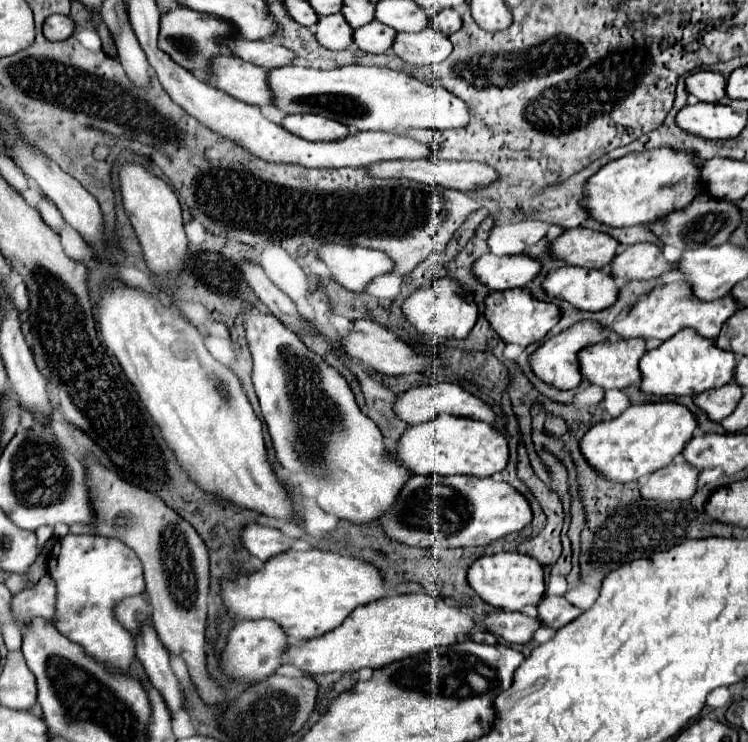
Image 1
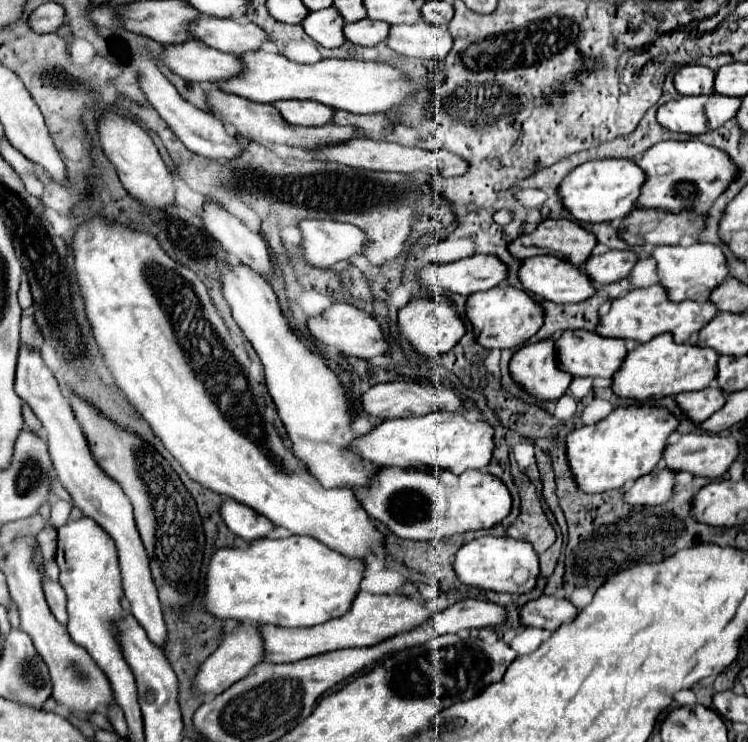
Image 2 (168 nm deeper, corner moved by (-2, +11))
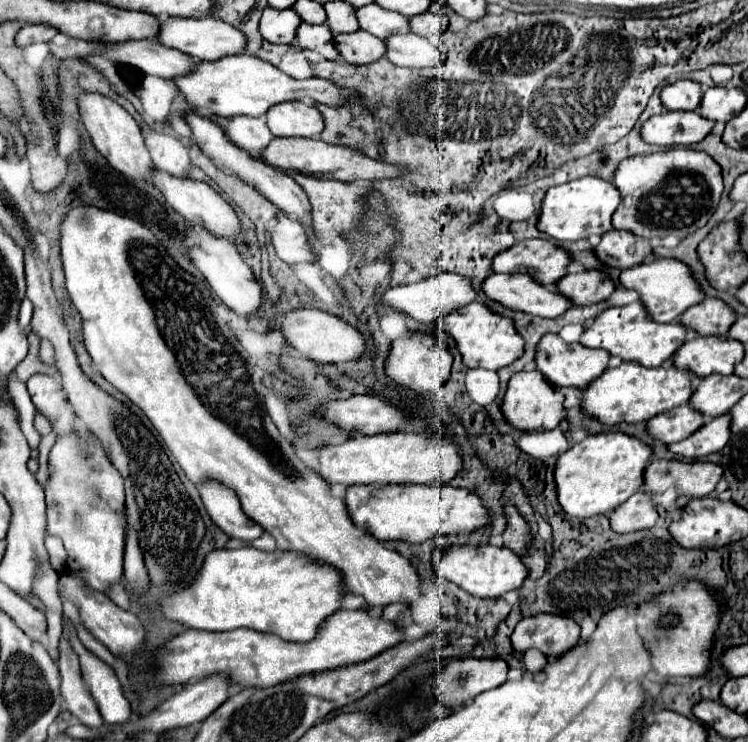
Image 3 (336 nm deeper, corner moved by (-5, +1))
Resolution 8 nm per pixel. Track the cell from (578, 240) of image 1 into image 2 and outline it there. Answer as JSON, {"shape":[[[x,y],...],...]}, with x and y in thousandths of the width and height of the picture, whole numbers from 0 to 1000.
{"shape":[[[727,296],[727,299],[722,299],[717,305],[714,313],[698,315],[690,323],[684,323],[679,329],[679,337],[693,350],[701,350],[701,348],[709,348],[709,345],[719,345],[719,342],[738,342],[738,345],[746,345],[751,350],[759,350],[767,358],[778,358],[781,350],[794,337],[794,332],[797,332],[794,315],[783,313],[781,307],[775,307],[773,299],[767,299],[767,296]]]}

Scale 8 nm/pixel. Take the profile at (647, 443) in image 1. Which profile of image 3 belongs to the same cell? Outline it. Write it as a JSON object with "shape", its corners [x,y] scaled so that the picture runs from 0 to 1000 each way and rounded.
{"shape":[[[803,582],[782,590],[745,617],[742,650],[745,668],[758,693],[769,698],[787,698],[811,693],[860,655],[860,639],[873,615],[873,604],[836,582]]]}

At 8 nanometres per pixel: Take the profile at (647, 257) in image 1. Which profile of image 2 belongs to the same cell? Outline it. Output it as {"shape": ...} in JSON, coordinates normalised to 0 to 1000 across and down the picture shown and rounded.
{"shape":[[[813,337],[807,342],[789,345],[775,364],[794,380],[794,383],[816,383],[832,375],[840,375],[845,358],[853,348],[837,337]]]}

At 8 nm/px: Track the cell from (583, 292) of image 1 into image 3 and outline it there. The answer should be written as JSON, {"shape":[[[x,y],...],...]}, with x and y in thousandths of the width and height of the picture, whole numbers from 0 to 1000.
{"shape":[[[659,369],[646,380],[646,391],[680,418],[723,429],[747,429],[766,412],[745,388],[723,383],[707,369]]]}

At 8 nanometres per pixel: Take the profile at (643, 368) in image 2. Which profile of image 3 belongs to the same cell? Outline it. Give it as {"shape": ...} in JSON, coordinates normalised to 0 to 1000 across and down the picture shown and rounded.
{"shape":[[[833,488],[828,496],[811,496],[809,504],[803,504],[795,515],[790,515],[782,526],[779,526],[779,555],[785,561],[793,561],[798,563],[801,569],[806,571],[830,571],[830,569],[865,569],[870,566],[873,561],[884,558],[884,555],[892,555],[902,547],[910,547],[910,544],[918,544],[924,531],[926,531],[926,515],[932,512],[929,504],[921,504],[921,499],[916,496],[905,496],[902,491],[892,493],[892,499],[884,493],[884,496],[862,496],[852,488]]]}

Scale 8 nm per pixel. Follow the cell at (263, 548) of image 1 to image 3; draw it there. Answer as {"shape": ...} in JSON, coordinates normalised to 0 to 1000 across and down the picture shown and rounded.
{"shape":[[[271,650],[263,658],[277,685],[277,693],[306,725],[320,725],[333,733],[354,717],[352,709],[346,709],[344,704],[325,693],[317,668],[309,666],[293,650]]]}

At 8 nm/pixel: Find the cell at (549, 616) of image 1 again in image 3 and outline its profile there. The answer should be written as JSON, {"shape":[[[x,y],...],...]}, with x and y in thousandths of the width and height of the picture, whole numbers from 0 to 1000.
{"shape":[[[718,827],[699,833],[683,857],[691,876],[723,876],[729,884],[750,884],[774,865],[774,841],[747,827]]]}

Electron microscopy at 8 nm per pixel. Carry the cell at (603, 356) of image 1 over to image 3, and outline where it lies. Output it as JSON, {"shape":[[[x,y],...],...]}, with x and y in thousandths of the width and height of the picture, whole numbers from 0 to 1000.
{"shape":[[[731,450],[723,456],[718,466],[718,496],[729,504],[729,509],[745,523],[785,523],[798,507],[803,507],[814,491],[817,477],[809,472],[785,469],[779,464],[758,464],[745,450]]]}

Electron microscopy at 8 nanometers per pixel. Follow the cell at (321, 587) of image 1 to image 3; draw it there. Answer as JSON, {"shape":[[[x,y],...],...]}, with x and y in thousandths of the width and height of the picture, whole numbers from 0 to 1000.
{"shape":[[[325,736],[317,741],[298,739],[279,744],[258,787],[234,803],[218,806],[215,819],[226,836],[242,838],[250,846],[261,849],[301,852],[314,846],[338,846],[346,852],[370,854],[386,865],[413,865],[424,857],[432,836],[456,819],[459,803],[461,803],[459,774],[451,765],[386,741],[352,744],[338,736]]]}

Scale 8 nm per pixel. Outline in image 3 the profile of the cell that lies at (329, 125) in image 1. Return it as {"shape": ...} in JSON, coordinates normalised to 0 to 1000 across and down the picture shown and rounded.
{"shape":[[[381,137],[365,143],[357,151],[357,167],[365,183],[424,186],[434,173],[429,151],[408,137]]]}

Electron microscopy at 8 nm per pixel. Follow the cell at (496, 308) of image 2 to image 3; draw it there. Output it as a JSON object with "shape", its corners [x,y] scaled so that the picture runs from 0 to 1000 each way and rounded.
{"shape":[[[630,407],[616,418],[608,418],[606,423],[590,429],[587,437],[611,461],[611,469],[619,477],[619,488],[627,496],[667,499],[697,482],[702,472],[702,458],[697,456],[697,450],[691,450],[686,431],[662,423],[651,410],[643,407]]]}

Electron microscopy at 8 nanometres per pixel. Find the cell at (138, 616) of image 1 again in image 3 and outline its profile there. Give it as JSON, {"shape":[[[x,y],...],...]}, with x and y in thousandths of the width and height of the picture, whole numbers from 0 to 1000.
{"shape":[[[154,787],[154,790],[146,795],[146,806],[148,806],[156,817],[162,817],[164,822],[172,822],[172,803],[170,803],[164,787]]]}

